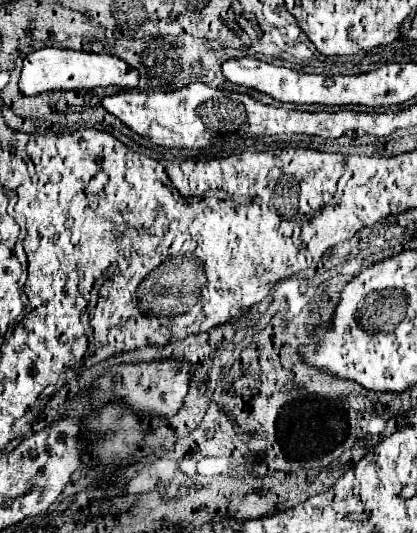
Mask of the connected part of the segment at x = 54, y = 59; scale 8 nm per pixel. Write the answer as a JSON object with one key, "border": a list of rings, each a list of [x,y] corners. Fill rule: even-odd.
{"border":[[[45,47],[25,57],[19,89],[23,95],[39,95],[47,91],[91,91],[97,87],[121,87],[121,89],[135,89],[139,85],[139,73],[123,59],[115,55],[97,55],[85,51],[71,51],[71,49],[57,49]]]}

